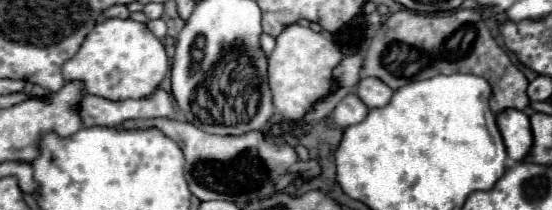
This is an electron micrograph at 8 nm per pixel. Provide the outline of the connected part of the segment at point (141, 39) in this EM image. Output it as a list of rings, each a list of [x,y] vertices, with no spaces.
[[[131,19],[99,21],[85,37],[77,55],[63,65],[65,81],[83,81],[87,95],[101,95],[103,99],[141,99],[141,95],[153,95],[167,73],[169,57],[163,43],[147,25]]]

